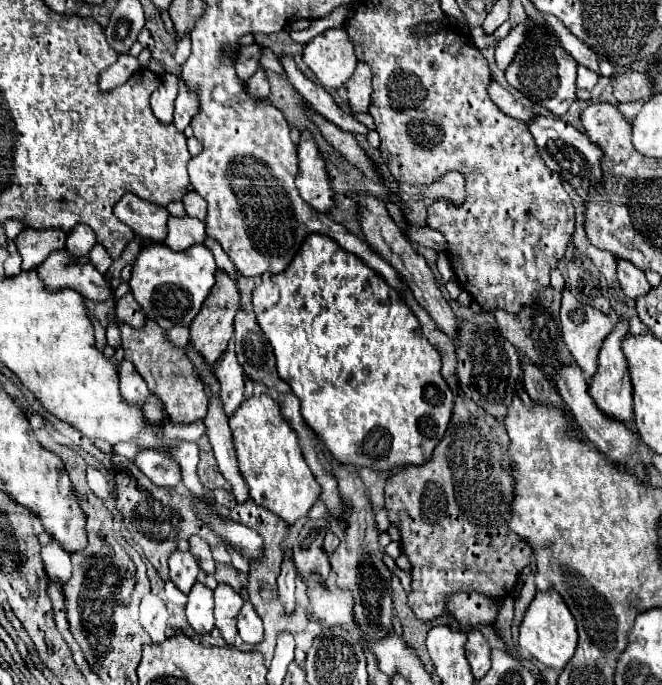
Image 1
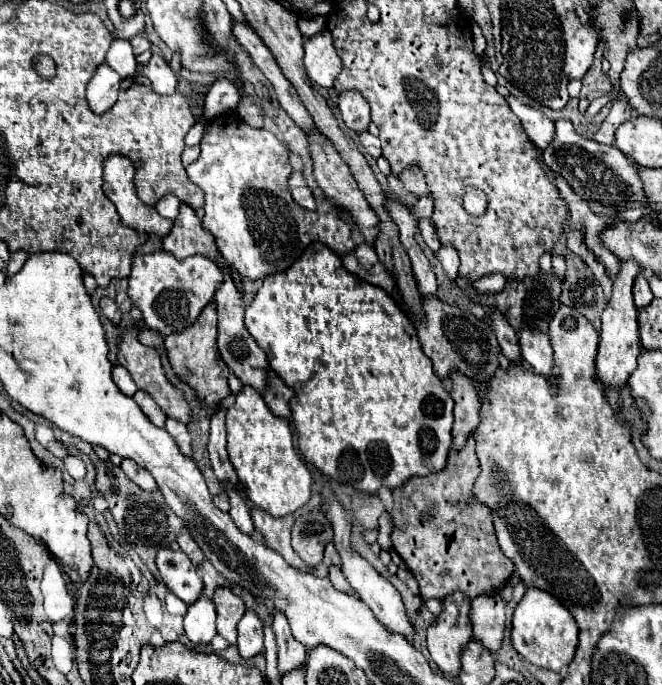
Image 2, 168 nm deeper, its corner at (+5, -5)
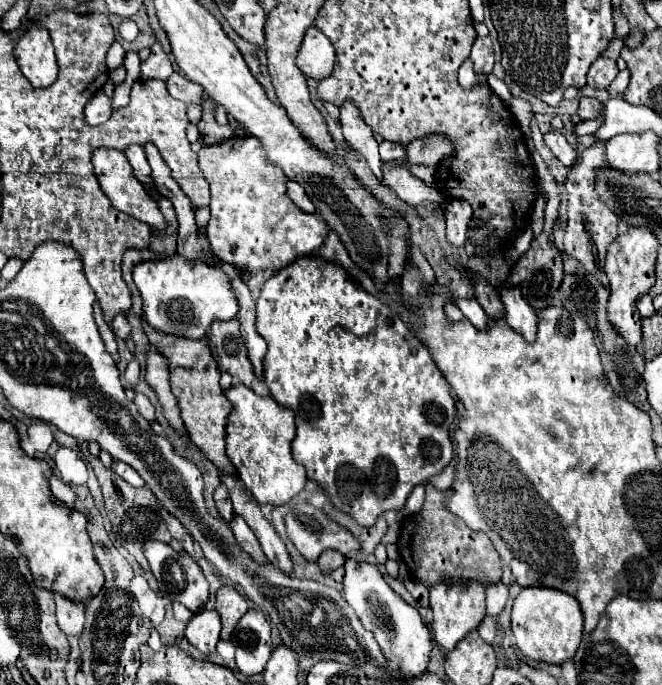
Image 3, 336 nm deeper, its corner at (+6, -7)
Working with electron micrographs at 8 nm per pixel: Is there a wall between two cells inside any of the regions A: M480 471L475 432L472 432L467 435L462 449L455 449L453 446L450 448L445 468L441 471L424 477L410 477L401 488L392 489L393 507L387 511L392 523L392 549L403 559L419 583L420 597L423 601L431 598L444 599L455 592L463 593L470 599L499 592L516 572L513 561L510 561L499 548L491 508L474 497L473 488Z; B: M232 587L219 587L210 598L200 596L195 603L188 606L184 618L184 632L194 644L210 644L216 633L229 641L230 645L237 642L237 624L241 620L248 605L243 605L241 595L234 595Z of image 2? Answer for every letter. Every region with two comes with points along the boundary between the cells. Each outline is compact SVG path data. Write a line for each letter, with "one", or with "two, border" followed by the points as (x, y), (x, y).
A: one
B: two, border (211, 597), (215, 608), (216, 632)

